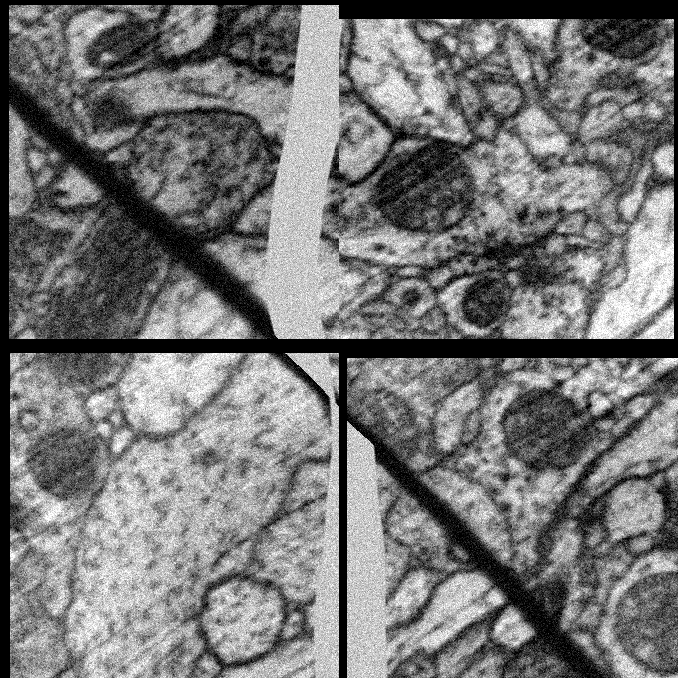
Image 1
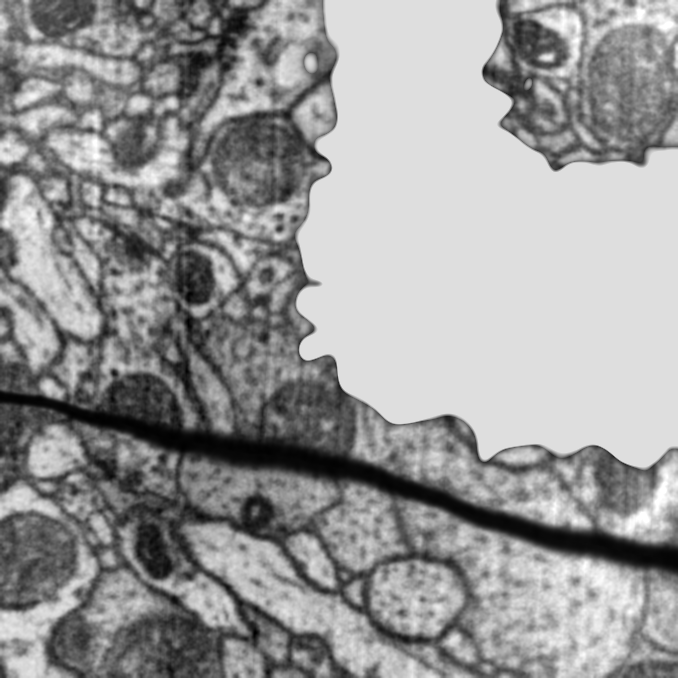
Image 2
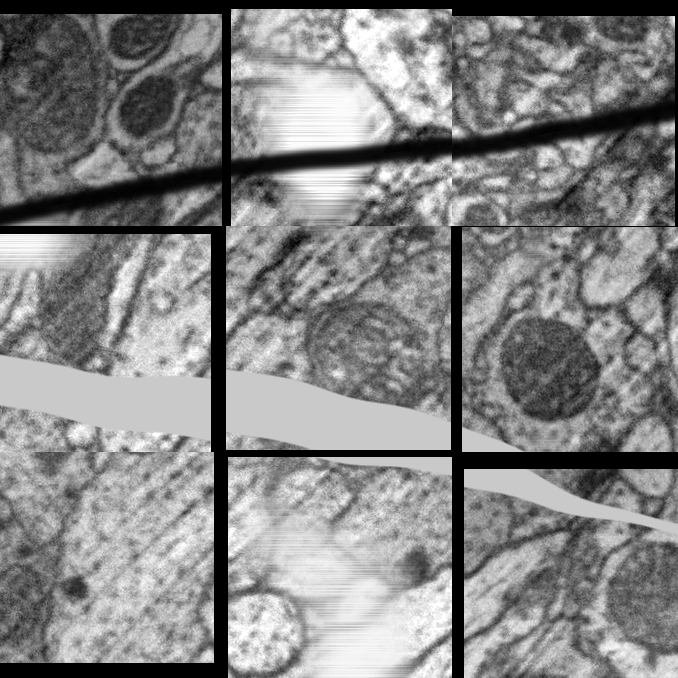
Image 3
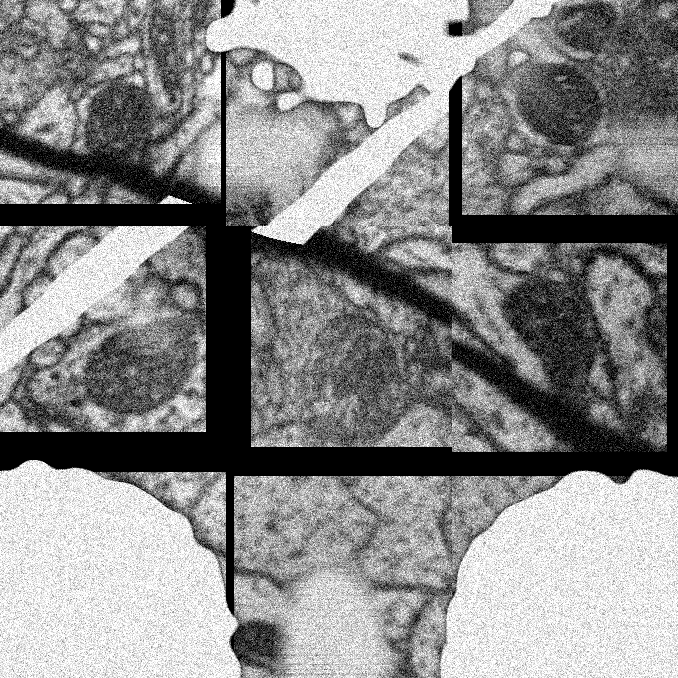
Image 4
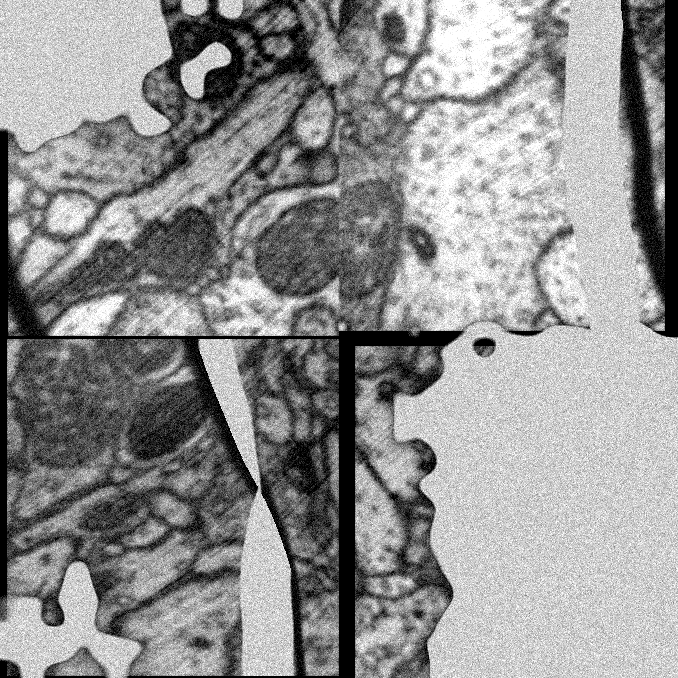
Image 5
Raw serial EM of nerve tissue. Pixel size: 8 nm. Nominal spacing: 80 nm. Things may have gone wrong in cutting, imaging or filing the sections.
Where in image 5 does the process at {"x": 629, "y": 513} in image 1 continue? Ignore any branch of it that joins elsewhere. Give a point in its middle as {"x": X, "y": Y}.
{"x": 314, "y": 123}

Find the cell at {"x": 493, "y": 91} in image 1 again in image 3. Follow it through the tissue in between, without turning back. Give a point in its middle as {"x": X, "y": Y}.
{"x": 526, "y": 101}

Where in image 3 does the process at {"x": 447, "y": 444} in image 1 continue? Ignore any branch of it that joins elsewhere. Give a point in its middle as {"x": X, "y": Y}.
{"x": 485, "y": 311}

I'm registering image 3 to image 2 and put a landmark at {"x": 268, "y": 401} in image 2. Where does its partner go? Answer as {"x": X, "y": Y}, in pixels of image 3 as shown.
{"x": 402, "y": 323}

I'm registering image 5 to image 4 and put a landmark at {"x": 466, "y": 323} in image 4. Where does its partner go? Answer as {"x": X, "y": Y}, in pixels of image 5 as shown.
{"x": 168, "y": 592}

